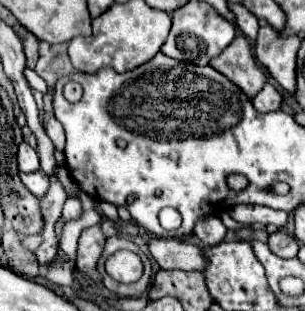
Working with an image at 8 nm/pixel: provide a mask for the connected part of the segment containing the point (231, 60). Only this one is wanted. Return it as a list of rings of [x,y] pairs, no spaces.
[[[237,35],[217,59],[211,59],[209,65],[219,73],[225,73],[249,97],[255,97],[267,81],[265,73],[253,57],[251,43],[243,35]]]

